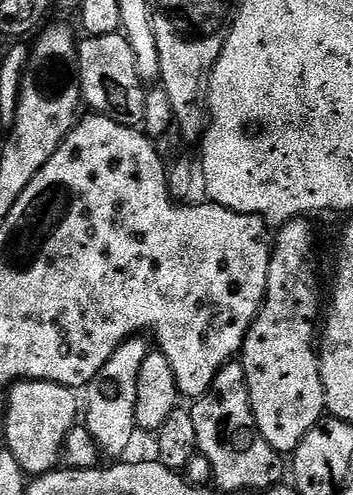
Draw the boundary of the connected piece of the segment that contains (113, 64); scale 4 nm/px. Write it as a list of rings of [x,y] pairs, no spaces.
[[[118,32],[113,35],[87,36],[80,39],[78,45],[78,78],[83,87],[86,107],[92,113],[110,116],[120,124],[142,125],[148,89],[145,87],[145,81],[137,74],[136,58],[126,35]]]

